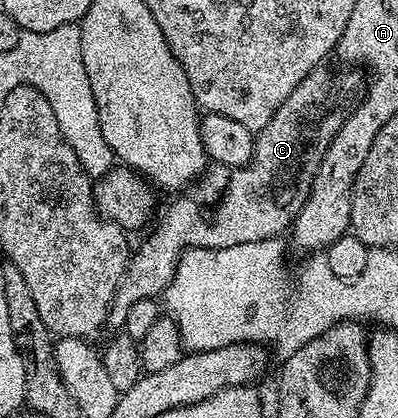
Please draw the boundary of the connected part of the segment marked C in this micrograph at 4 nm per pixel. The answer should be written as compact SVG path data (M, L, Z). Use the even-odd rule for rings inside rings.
M318 68L309 73L279 104L275 116L267 120L261 130L256 131L253 140L253 155L246 166L230 170L228 166L210 165L205 173L192 183L169 206L165 219L157 226L157 231L132 251L129 267L125 270L125 279L121 281L113 306L109 309L110 327L124 327L127 320L127 308L144 298L156 299L164 295L171 280L177 275L177 266L181 263L181 255L189 248L235 248L235 244L251 244L268 238L281 238L292 227L299 216L307 196L313 191L313 181L321 167L327 148L335 140L339 128L349 119L358 102L363 97L363 78L357 74L332 74L326 68Z

